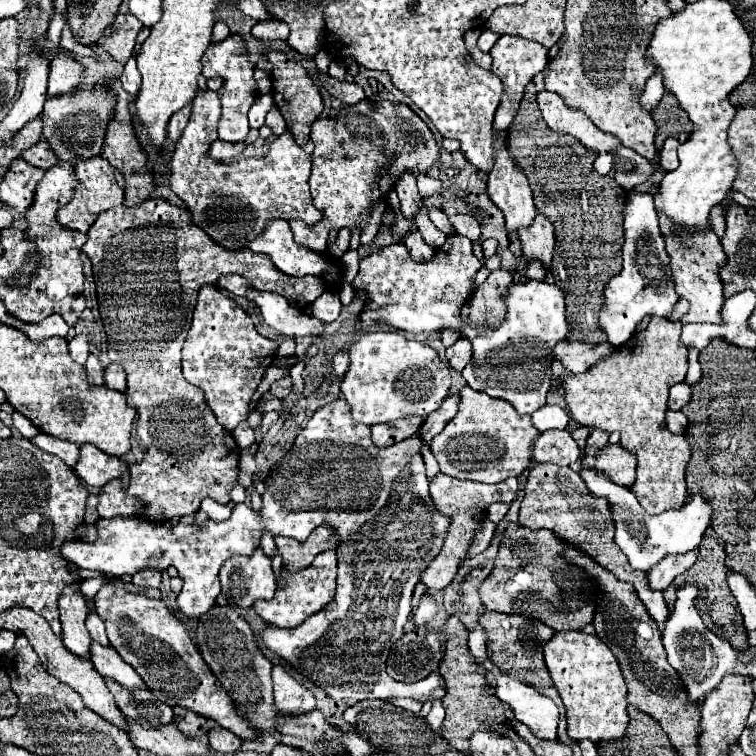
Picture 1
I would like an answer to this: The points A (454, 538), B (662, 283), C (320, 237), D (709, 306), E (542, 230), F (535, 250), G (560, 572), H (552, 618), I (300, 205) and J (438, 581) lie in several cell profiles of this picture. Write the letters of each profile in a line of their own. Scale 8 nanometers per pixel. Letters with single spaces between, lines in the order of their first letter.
A J
B
C
D
E F
G H
I

